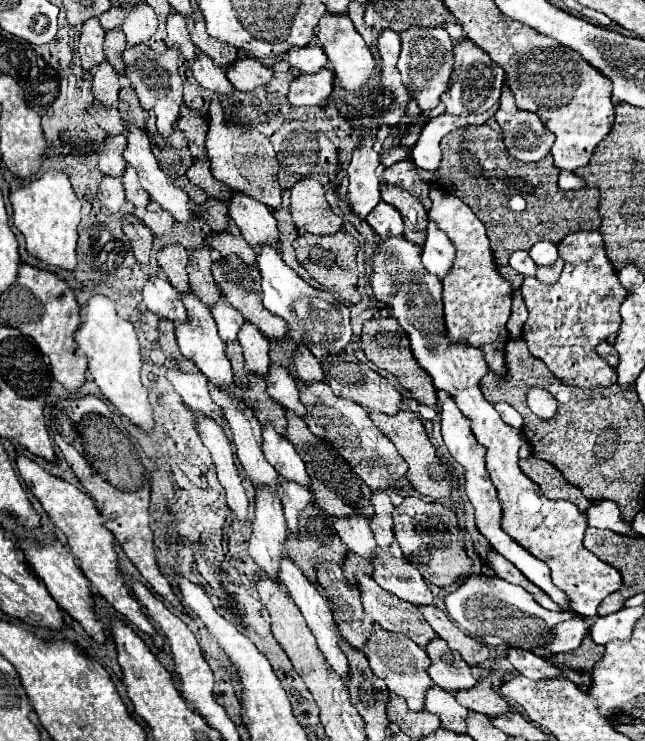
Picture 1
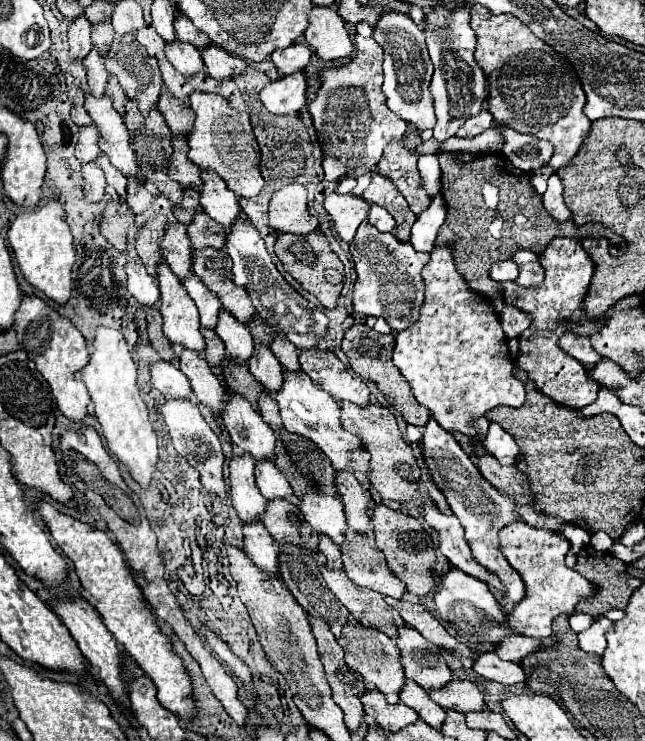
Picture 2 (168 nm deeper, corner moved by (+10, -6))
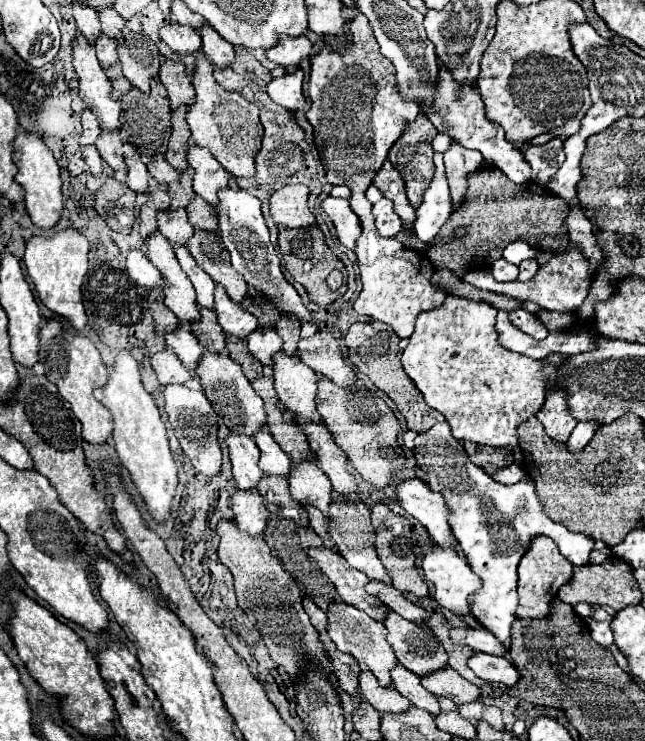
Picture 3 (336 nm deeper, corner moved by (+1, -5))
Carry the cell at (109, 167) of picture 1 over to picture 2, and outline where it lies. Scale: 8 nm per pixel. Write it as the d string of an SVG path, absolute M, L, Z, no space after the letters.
M86 125L86 127L80 129L80 137L78 137L74 155L82 163L94 161L100 155L100 149L98 149L98 131L96 131L94 125Z

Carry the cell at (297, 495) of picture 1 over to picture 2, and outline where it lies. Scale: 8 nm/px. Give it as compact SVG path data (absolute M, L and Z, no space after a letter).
M272 459L256 463L256 485L266 499L290 499L294 495L288 479L282 475L282 471L278 471Z

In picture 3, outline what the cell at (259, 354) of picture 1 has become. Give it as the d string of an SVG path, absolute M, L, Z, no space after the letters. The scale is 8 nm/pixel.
M217 286L215 290L215 312L217 322L229 336L237 336L241 340L249 338L257 330L257 318L243 310L239 304L231 302L229 294L223 290L223 286Z

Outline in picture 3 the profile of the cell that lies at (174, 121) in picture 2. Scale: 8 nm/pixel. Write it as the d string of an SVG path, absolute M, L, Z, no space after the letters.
M163 62L161 70L159 70L159 80L167 88L173 110L177 110L179 104L191 106L195 102L195 90L193 90L187 70L181 62Z

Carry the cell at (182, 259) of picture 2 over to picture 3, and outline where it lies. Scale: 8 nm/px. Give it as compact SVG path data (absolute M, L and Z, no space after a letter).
M183 208L159 212L157 224L159 224L159 232L171 242L171 246L187 246L187 240L195 232L187 220L187 212Z

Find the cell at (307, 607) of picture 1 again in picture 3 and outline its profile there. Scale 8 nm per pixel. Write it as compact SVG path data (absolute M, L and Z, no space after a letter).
M237 490L231 498L231 508L235 512L235 522L239 530L249 532L253 538L263 538L269 522L269 512L263 506L263 498L259 498L257 492L247 494Z

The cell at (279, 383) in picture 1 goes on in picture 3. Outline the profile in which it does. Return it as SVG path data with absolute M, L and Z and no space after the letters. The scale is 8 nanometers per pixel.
M259 328L255 330L255 334L251 334L251 338L247 338L249 344L249 352L263 364L273 368L273 354L277 354L283 346L281 338L277 336L277 332L273 328Z

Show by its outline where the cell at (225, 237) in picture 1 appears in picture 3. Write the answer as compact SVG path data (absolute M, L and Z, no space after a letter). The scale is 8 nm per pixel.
M195 196L189 206L187 206L189 222L195 230L205 230L205 232L217 232L219 230L219 218L213 206L203 202L203 198Z

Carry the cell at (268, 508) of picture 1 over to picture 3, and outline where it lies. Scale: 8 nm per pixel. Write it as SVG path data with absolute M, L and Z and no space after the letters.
M229 434L229 456L233 464L233 478L239 490L255 490L263 472L259 468L259 448L255 446L253 438Z

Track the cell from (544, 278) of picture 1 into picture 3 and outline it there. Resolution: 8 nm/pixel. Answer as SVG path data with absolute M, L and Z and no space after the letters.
M525 260L525 262L521 262L521 266L519 266L519 282L533 280L537 270L539 270L539 262L537 260Z

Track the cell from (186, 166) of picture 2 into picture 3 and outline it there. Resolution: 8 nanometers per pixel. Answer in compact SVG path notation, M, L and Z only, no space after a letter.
M179 106L179 110L175 110L171 114L171 122L173 122L173 132L169 138L169 148L165 154L165 160L177 170L183 172L189 168L187 164L187 152L189 152L189 124L187 124L187 108Z

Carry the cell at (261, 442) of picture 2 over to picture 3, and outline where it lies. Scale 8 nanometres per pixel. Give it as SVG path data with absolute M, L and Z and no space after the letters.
M205 352L199 364L199 376L197 376L205 388L205 394L213 406L213 410L223 418L225 426L235 434L255 436L255 432L267 428L267 412L263 400L255 394L251 382L241 372L241 366L233 362L227 354L211 354Z

